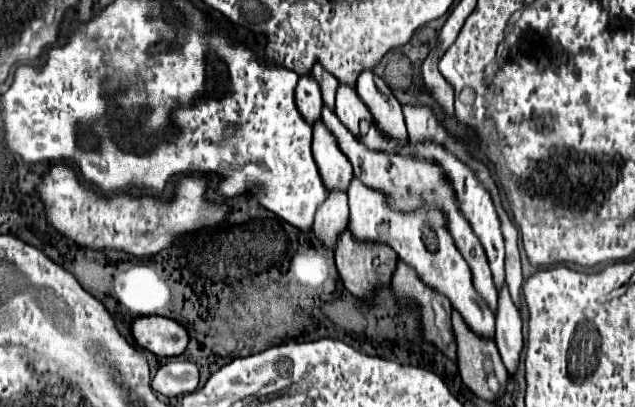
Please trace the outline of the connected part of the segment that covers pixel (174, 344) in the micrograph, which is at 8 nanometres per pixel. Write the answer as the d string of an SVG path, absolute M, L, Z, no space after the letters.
M159 315L133 319L131 335L141 349L147 349L159 357L181 355L189 341L183 325Z

